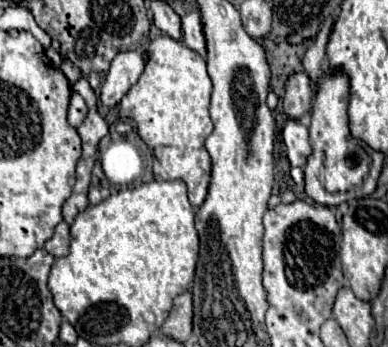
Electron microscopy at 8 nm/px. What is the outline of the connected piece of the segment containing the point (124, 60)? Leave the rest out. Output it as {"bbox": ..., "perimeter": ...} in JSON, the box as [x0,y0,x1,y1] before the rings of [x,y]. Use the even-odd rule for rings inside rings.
{"bbox":[100,51,146,107],"perimeter":[[[122,51],[114,57],[106,83],[102,85],[100,101],[104,107],[114,107],[126,95],[126,91],[138,81],[146,67],[146,51]]]}

